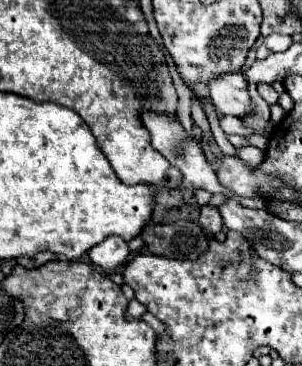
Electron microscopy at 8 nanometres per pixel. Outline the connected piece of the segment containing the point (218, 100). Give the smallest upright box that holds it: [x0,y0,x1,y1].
[209,74,253,118]

